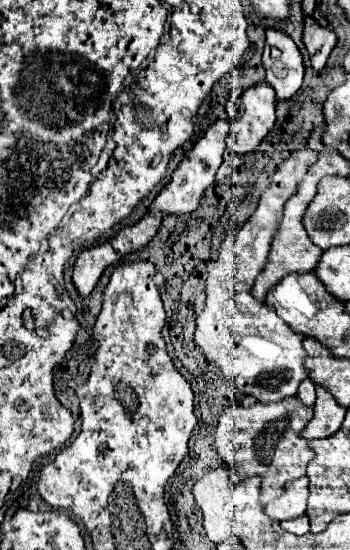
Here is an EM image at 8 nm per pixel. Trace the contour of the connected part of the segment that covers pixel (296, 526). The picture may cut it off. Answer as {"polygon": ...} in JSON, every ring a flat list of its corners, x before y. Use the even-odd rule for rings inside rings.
{"polygon":[[299,516,299,518,291,518,291,520,283,520,281,526,293,534,307,534,309,532,309,518]]}

